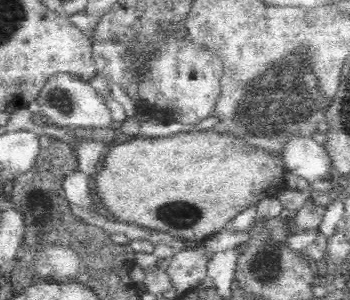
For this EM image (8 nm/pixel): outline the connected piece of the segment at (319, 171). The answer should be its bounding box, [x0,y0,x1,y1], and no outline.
[282,135,333,184]

